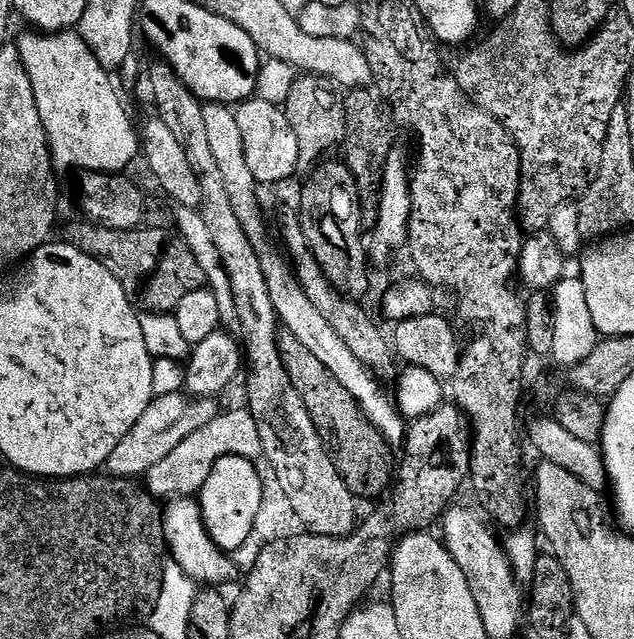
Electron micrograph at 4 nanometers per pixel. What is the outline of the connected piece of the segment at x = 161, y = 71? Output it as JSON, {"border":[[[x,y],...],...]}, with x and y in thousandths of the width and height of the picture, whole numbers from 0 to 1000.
{"border":[[[249,89],[244,94],[237,106],[229,106],[227,116],[240,124],[246,139],[248,185],[256,186],[265,202],[271,202],[271,210],[297,246],[297,255],[303,258],[303,271],[309,271],[315,283],[315,329],[341,390],[347,390],[347,408],[353,408],[360,440],[366,440],[366,465],[372,465],[375,491],[372,512],[374,516],[382,516],[379,531],[385,538],[385,562],[391,570],[391,581],[394,574],[391,642],[410,671],[416,715],[440,742],[450,776],[467,797],[468,808],[478,815],[487,836],[517,840],[552,837],[568,812],[568,806],[563,806],[566,789],[549,765],[543,746],[530,734],[514,692],[508,689],[492,659],[478,613],[464,601],[461,590],[454,590],[454,577],[448,577],[448,565],[438,545],[442,507],[429,477],[429,465],[423,459],[413,401],[409,388],[401,387],[397,377],[391,377],[391,365],[385,365],[385,352],[379,352],[379,340],[372,340],[372,327],[366,327],[360,290],[353,290],[347,257],[334,241],[328,207],[322,197],[320,156],[303,147],[297,133],[284,127],[274,106],[260,92]]]}

